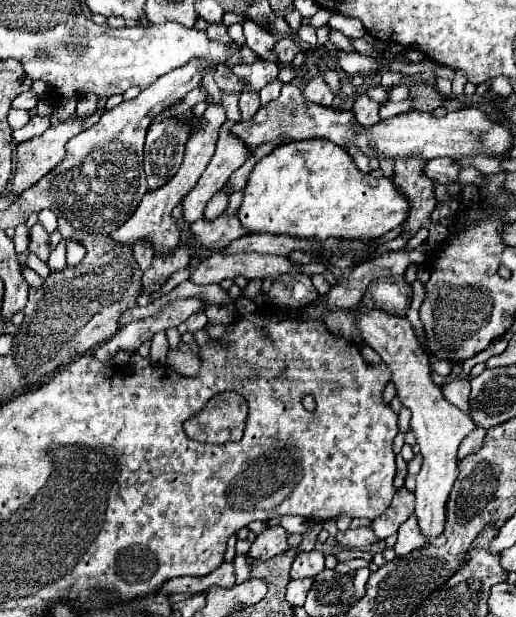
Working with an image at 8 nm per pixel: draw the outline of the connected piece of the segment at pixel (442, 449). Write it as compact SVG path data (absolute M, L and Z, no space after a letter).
M349 309L355 317L357 329L361 331L363 341L373 347L381 359L389 365L393 373L393 383L397 385L397 397L405 407L411 409L411 431L417 437L419 451L423 455L423 467L417 475L417 489L415 489L415 517L419 529L425 537L425 545L433 537L439 537L445 529L445 503L449 491L457 479L457 447L459 443L477 427L469 415L461 409L453 407L441 393L441 389L433 383L429 375L429 355L419 345L411 323L407 317L395 317L381 309Z

